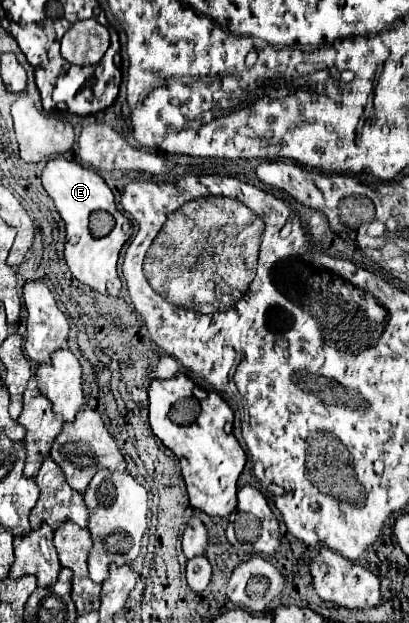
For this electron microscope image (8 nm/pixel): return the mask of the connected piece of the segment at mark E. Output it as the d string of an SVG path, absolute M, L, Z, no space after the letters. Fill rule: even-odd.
M55 158L49 160L43 170L43 188L53 198L57 212L61 214L65 228L67 228L67 244L65 244L65 260L71 270L71 274L97 290L105 296L117 296L121 290L121 280L117 276L117 258L123 248L123 244L133 236L133 224L131 220L117 208L115 196L107 182L93 170L87 170L71 160ZM93 210L107 210L115 218L115 228L105 238L93 238L89 232L89 216Z

